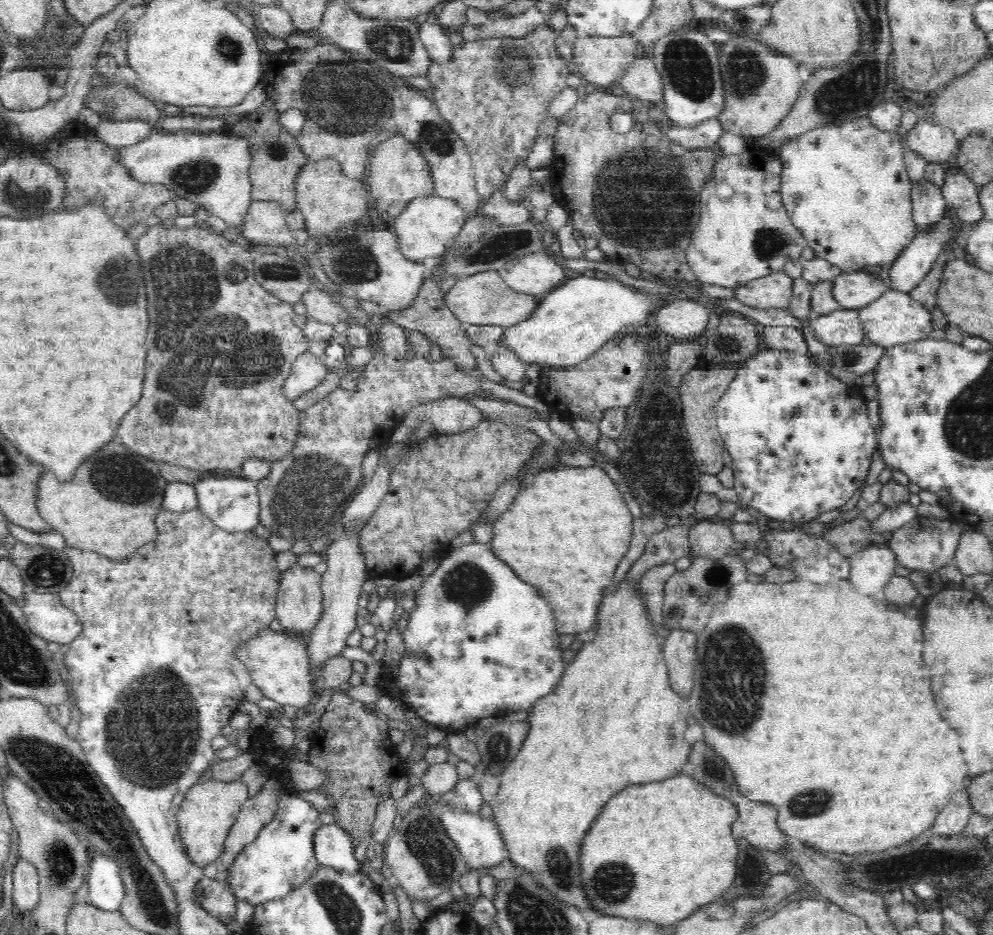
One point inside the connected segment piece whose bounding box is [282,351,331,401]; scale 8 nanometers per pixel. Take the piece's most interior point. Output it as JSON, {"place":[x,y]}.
{"place":[308,371]}

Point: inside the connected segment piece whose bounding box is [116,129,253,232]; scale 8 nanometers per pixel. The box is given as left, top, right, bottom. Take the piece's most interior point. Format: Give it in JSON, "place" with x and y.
{"place":[212,170]}

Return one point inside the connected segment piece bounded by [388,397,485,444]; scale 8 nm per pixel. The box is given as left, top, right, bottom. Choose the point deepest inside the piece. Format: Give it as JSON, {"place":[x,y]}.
{"place":[450,415]}

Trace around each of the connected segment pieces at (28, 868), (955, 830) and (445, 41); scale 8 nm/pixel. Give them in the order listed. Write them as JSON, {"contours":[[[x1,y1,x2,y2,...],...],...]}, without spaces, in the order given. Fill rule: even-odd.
{"contours":[[[20,858,12,870,12,882,13,904,16,904,21,912,31,911,38,904,40,896,36,867]],[[964,786,951,796,948,804,936,817,929,835,956,836,966,828,970,815,974,813,966,789]],[[430,20,419,25,419,38,431,58,432,63,448,64,453,58,456,47,450,43,450,38,443,32,443,28,436,21]]]}

